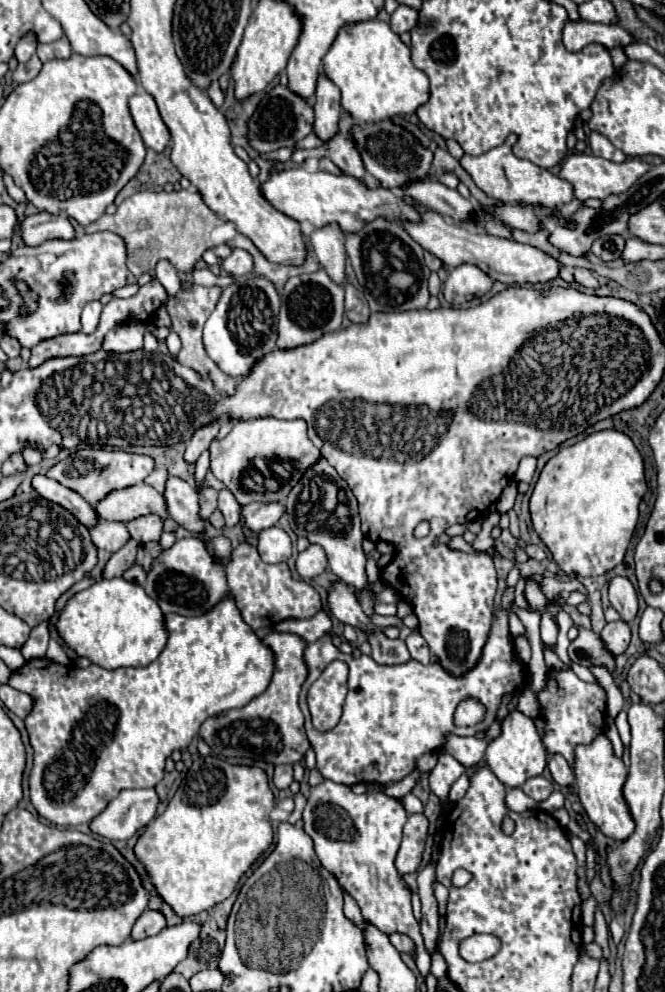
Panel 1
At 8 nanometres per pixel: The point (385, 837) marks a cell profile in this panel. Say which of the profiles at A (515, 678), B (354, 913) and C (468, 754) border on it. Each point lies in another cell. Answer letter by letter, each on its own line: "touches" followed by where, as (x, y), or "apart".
A: touches (337, 782)
B: touches (356, 903)
C: apart

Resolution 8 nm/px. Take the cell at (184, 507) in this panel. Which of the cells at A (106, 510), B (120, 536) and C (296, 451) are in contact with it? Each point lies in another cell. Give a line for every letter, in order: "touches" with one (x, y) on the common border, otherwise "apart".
A: touches (165, 504)
B: apart
C: apart

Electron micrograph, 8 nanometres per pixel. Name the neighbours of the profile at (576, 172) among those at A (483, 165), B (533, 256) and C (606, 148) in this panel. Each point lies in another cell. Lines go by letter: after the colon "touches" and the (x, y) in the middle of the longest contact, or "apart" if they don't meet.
A: touches (568, 182)
B: apart
C: touches (606, 158)

